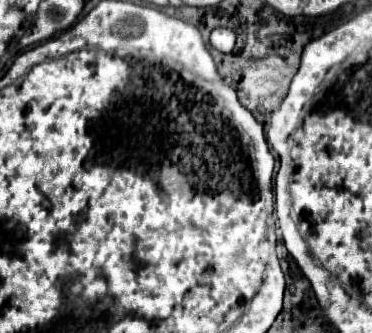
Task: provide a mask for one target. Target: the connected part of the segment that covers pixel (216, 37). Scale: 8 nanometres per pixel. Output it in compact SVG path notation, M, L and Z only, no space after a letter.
M216 27L210 33L210 45L222 53L230 53L236 43L236 33L228 27Z

